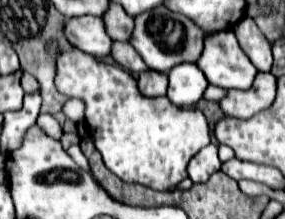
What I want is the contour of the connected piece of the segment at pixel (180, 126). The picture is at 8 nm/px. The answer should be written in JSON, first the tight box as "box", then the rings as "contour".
{"box":[55,50,211,190],"contour":[[[81,50],[63,52],[59,56],[55,84],[59,92],[71,98],[81,98],[85,102],[85,120],[91,136],[95,138],[95,148],[101,152],[105,166],[123,182],[135,182],[153,190],[173,190],[181,180],[187,178],[189,160],[211,142],[211,130],[201,110],[173,106],[167,96],[143,96],[137,88],[137,80],[127,70],[117,64],[97,60],[95,56],[89,56]]]}

